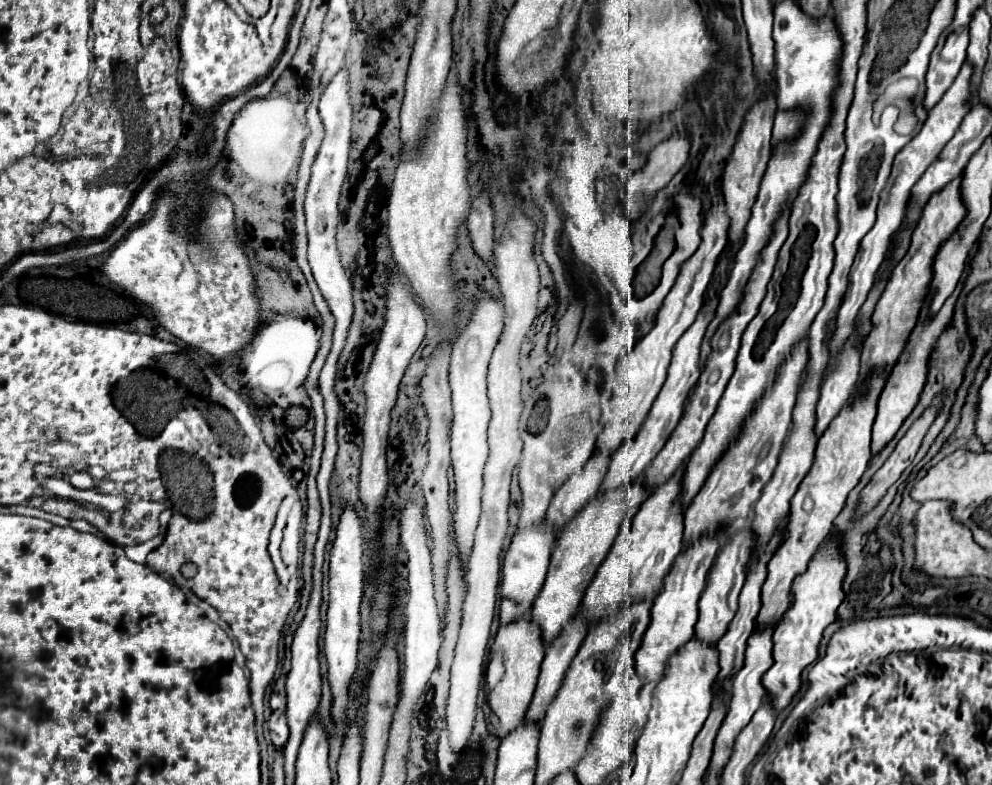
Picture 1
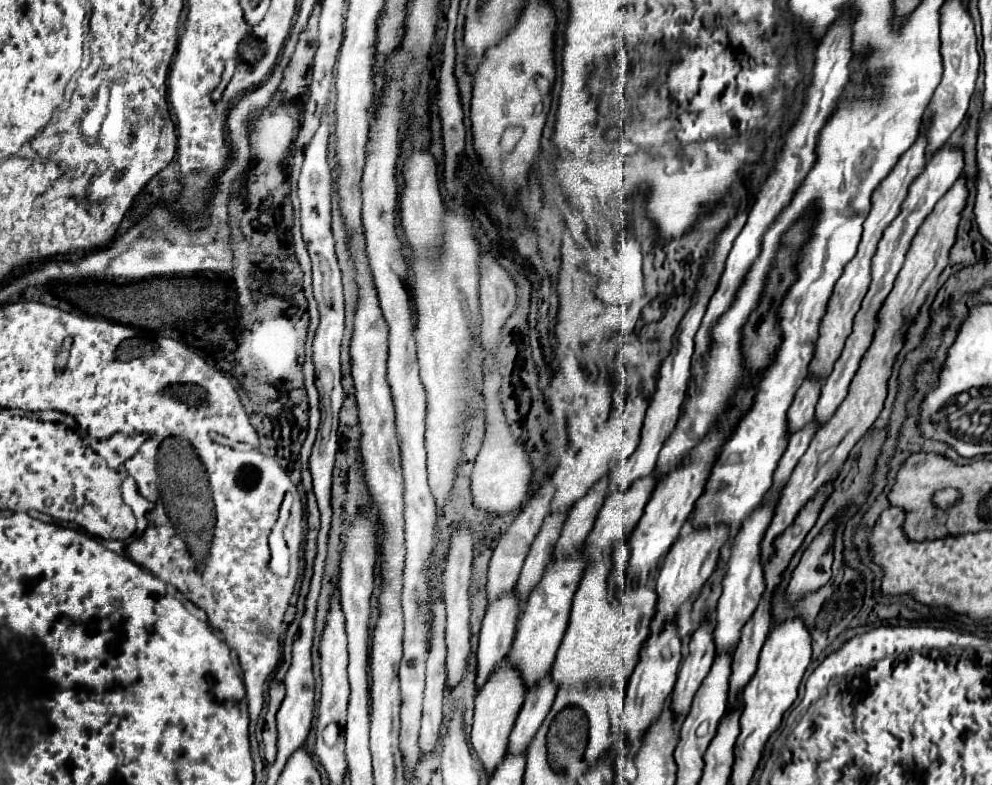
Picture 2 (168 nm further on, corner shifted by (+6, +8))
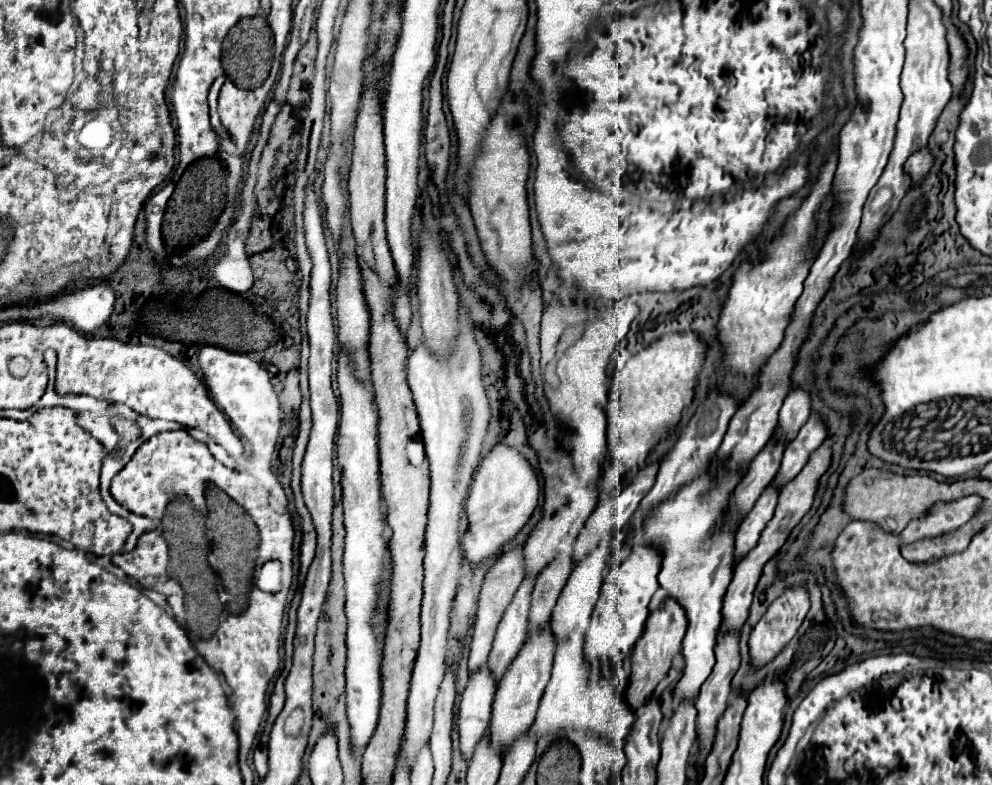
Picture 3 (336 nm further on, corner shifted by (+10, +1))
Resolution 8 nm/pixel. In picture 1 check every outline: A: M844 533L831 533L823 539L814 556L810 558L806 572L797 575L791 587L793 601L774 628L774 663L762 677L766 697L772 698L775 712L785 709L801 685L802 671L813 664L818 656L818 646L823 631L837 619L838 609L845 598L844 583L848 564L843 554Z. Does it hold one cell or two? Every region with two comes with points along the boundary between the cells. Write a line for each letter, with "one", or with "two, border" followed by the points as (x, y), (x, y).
A: one

